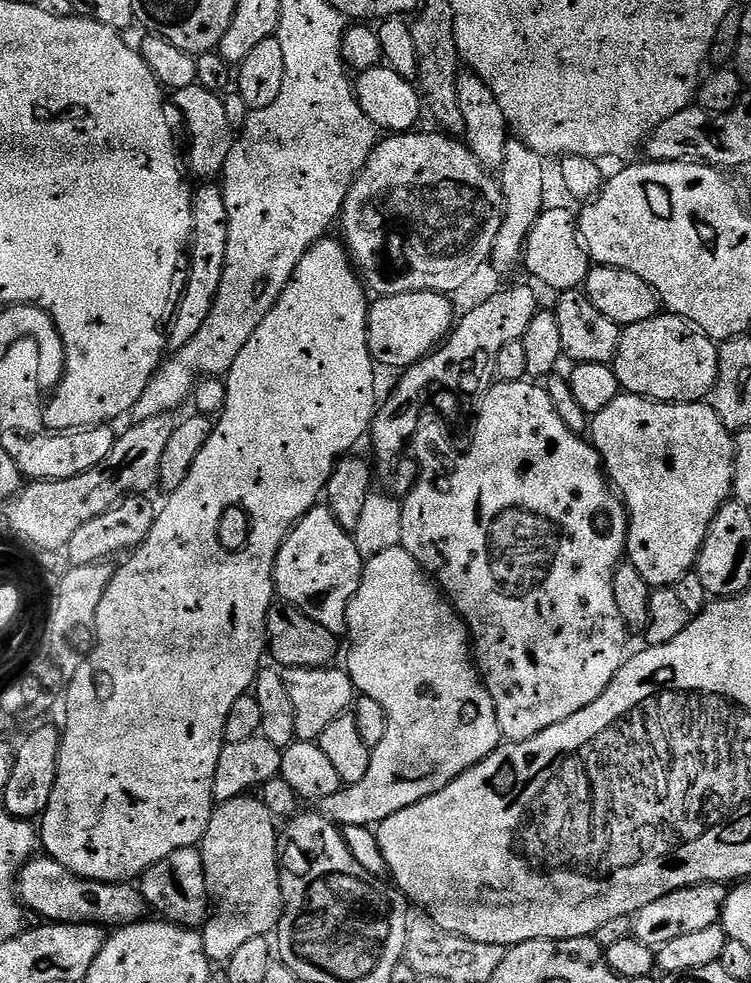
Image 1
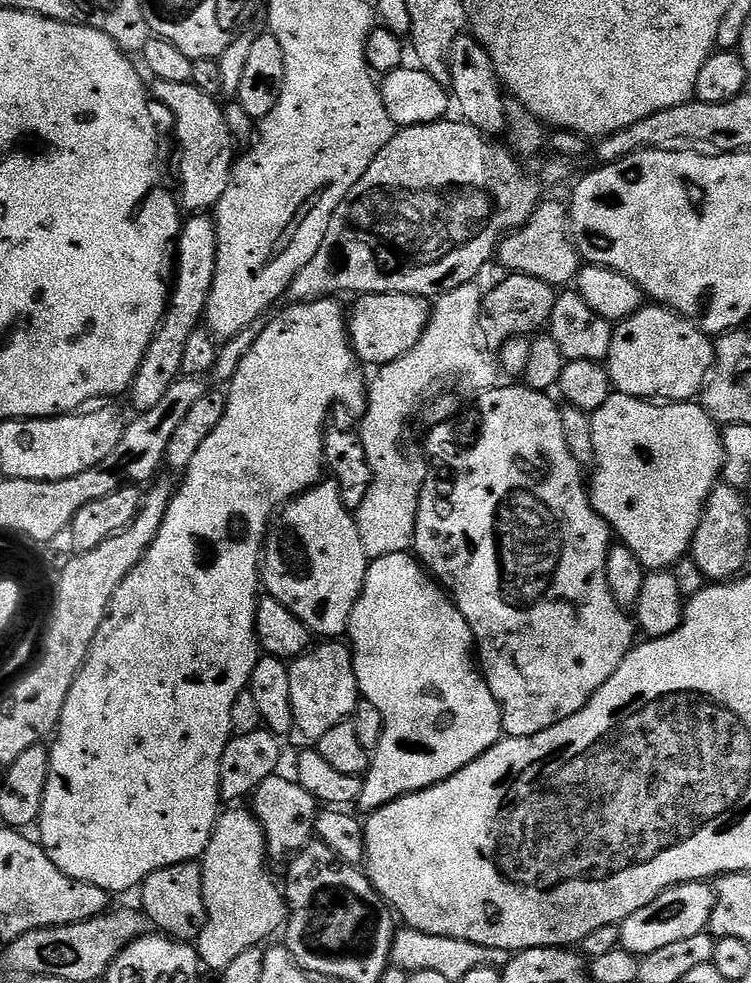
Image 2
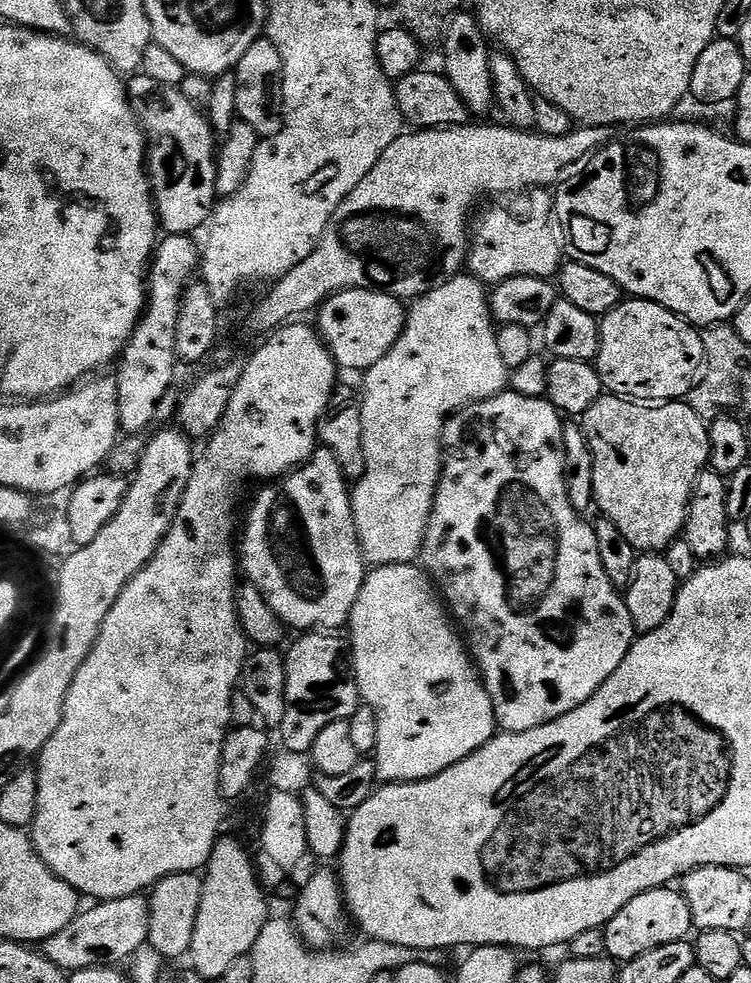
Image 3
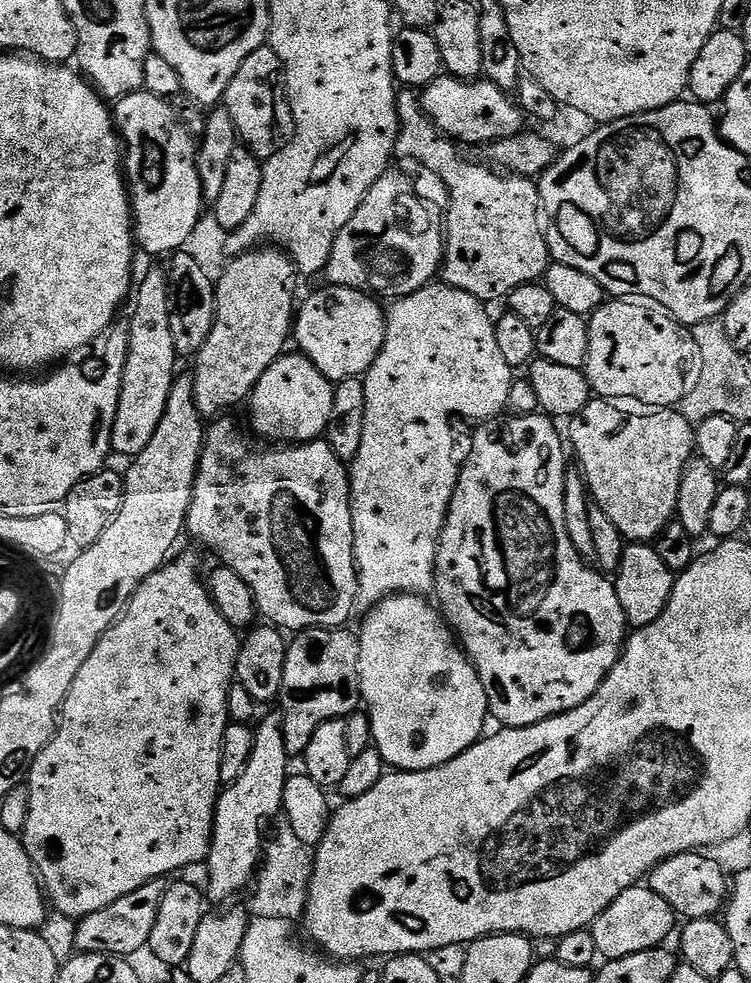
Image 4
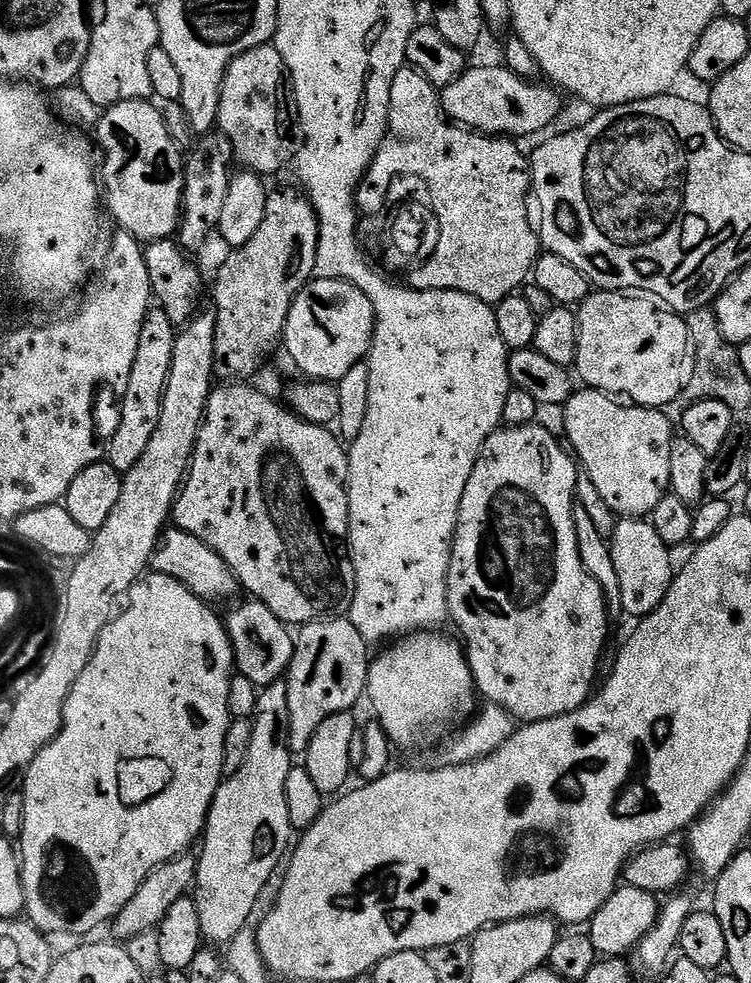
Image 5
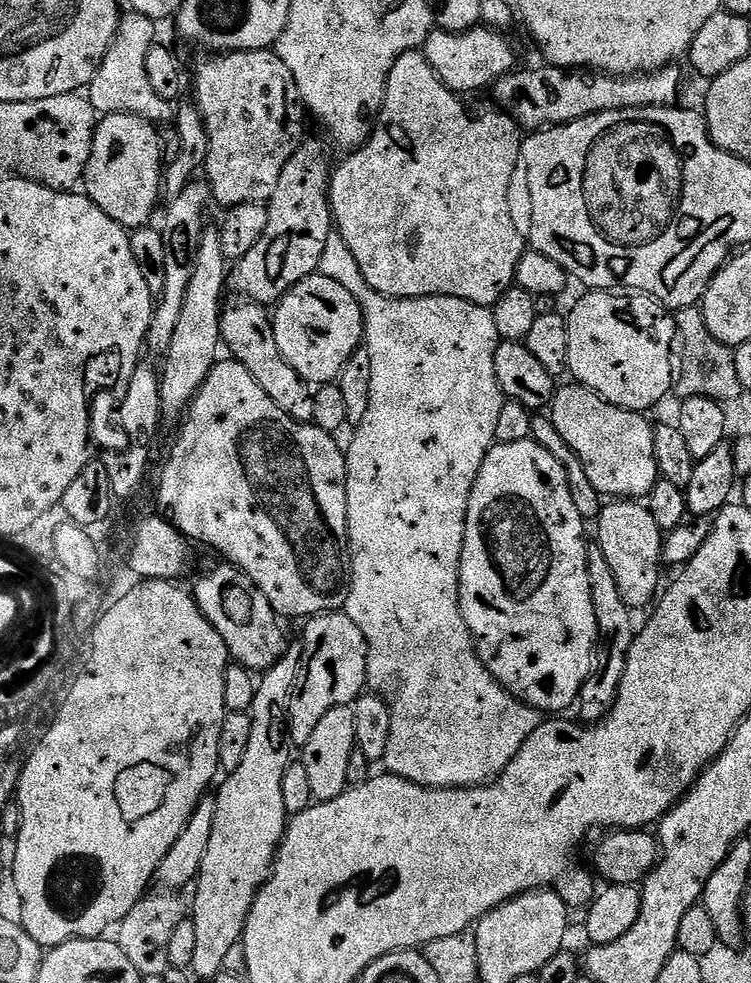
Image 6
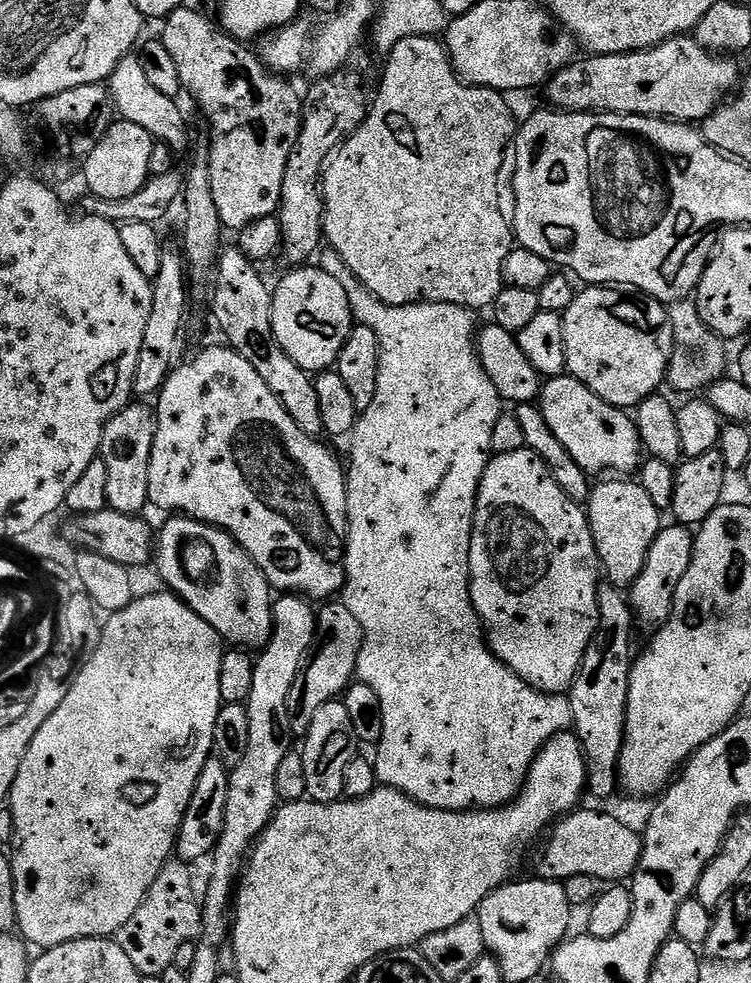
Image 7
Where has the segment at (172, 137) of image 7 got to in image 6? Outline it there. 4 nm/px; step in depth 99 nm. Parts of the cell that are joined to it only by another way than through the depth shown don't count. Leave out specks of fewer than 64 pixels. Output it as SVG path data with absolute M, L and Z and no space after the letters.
M128 10L121 15L120 29L116 31L114 42L86 89L87 100L97 113L134 114L143 120L151 120L157 126L163 126L171 116L173 119L173 105L158 98L158 93L154 86L150 86L150 78L146 75L146 54L150 54L153 44L158 40L156 28L157 25L150 18L139 16L137 12Z

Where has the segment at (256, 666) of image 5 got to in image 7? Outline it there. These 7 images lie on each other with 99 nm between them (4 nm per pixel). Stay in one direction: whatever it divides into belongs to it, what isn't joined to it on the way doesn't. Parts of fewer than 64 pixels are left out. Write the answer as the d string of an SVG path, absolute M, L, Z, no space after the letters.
M180 514L177 520L168 520L164 529L159 529L154 540L154 565L164 579L163 587L173 596L185 600L229 645L244 650L259 649L272 637L272 605L274 592L258 566L242 550L242 546L229 532L223 532L215 524L203 524L200 520L189 520Z

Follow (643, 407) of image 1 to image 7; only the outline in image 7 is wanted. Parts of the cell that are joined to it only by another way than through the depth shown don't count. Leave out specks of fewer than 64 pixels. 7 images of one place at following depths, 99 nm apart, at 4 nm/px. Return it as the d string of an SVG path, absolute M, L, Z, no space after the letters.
M571 374L553 376L543 381L538 397L538 407L546 418L546 426L554 430L554 438L570 450L570 458L582 466L582 470L589 474L609 468L612 474L632 474L639 469L642 463L642 445L640 435L636 429L635 419L625 409L616 408L607 404L598 394L594 394L581 380L576 380Z

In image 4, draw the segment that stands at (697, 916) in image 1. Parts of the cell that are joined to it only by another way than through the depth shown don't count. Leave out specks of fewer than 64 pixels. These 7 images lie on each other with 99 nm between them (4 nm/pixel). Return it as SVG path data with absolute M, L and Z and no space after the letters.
M647 886L628 888L599 918L590 925L594 934L597 953L604 960L617 960L626 958L630 954L638 954L642 950L661 947L664 940L677 927L678 917L675 912L654 890Z

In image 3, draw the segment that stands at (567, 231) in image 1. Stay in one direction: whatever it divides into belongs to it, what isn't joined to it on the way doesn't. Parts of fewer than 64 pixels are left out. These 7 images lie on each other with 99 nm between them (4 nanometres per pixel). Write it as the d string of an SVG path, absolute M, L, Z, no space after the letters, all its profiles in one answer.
M537 188L528 198L524 216L515 216L508 208L492 208L471 233L466 268L485 285L497 286L515 276L552 278L560 271L562 244L550 223L553 193L548 188Z

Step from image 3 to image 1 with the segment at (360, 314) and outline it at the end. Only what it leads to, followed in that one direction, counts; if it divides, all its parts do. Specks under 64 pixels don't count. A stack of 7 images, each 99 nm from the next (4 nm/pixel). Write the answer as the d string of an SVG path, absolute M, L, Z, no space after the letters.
M411 292L373 299L368 310L368 349L373 361L381 369L407 370L435 352L458 320L458 312L448 300L443 292Z

